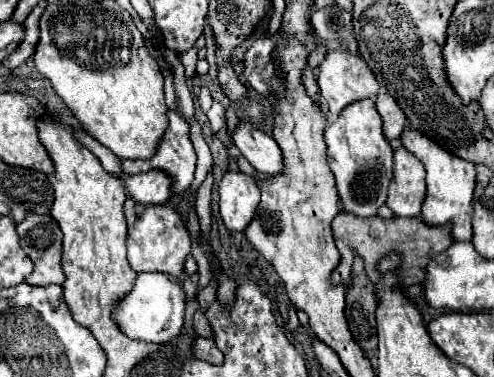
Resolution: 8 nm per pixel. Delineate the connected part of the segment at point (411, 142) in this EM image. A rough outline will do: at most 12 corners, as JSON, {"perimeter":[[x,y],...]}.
{"perimeter":[[405,125],[427,171],[421,221],[471,241],[475,167]]}

